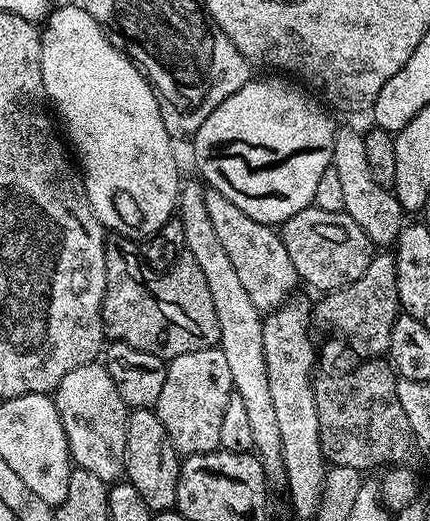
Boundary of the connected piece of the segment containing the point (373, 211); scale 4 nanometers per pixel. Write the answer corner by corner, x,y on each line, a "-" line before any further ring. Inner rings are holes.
338,128
333,134
333,163
331,166
339,175
343,191
343,211
373,241
374,246
389,247
401,234
403,210
397,201
397,196
390,190
375,183
375,175
371,175
371,167
367,163
367,147
365,138
353,129
-
402,217
402,218
401,218

